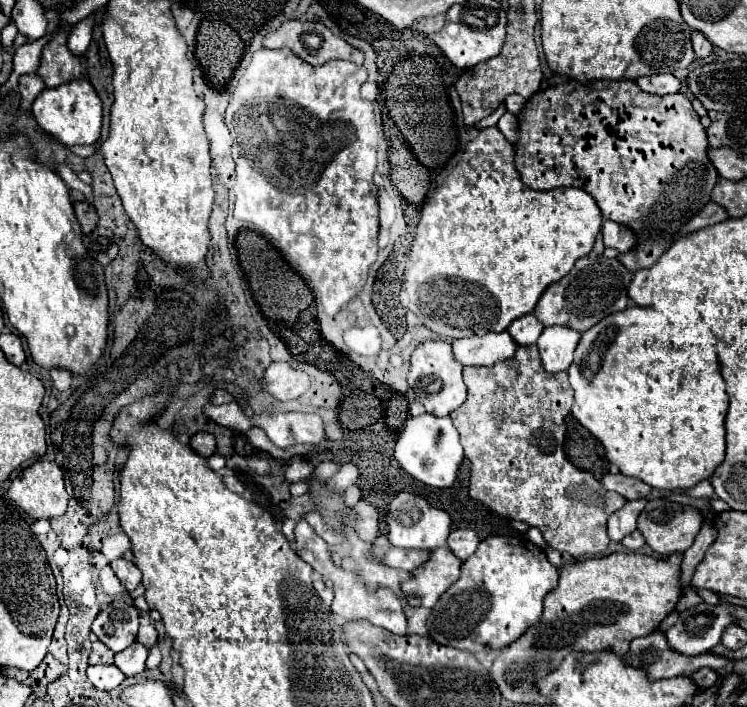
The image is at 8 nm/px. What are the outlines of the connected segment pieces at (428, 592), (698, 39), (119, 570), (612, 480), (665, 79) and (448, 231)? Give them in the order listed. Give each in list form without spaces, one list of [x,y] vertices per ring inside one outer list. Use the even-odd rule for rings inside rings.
[[[438,547],[432,551],[426,565],[412,571],[412,577],[400,583],[404,601],[410,607],[432,607],[440,595],[458,579],[462,561],[448,549]]]
[[[692,31],[692,47],[696,57],[708,57],[712,51],[712,43],[698,31]]]
[[[116,559],[116,561],[112,561],[110,565],[112,565],[116,577],[122,581],[122,585],[124,585],[128,591],[134,591],[134,589],[140,585],[142,573],[140,573],[140,569],[138,569],[134,563],[130,563],[130,561],[126,561],[126,559]]]
[[[606,475],[602,479],[604,489],[608,491],[616,491],[620,493],[624,499],[640,499],[646,497],[650,493],[650,487],[646,483],[642,483],[640,479],[634,477],[626,477],[626,475]]]
[[[658,73],[658,77],[638,77],[636,85],[654,95],[668,95],[668,93],[678,93],[680,81],[672,73]]]
[[[496,125],[480,129],[478,137],[466,145],[462,161],[422,207],[418,233],[404,270],[404,303],[410,329],[413,331],[413,321],[420,321],[442,339],[506,331],[514,319],[534,309],[548,285],[562,279],[576,259],[592,251],[600,227],[602,213],[590,193],[576,187],[550,191],[526,187],[514,169],[514,147],[508,139]]]

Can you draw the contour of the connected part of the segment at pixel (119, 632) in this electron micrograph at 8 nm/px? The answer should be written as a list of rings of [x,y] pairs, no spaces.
[[[116,601],[106,611],[100,611],[92,623],[96,637],[112,651],[124,651],[136,641],[138,609],[132,603]]]

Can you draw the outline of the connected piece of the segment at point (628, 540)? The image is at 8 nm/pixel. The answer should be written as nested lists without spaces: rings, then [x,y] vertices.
[[[634,531],[634,533],[630,533],[628,537],[624,537],[624,539],[622,539],[622,545],[624,545],[624,547],[628,547],[630,551],[640,549],[644,543],[646,543],[646,541],[644,541],[644,537],[642,537],[642,533],[640,533],[640,531]]]

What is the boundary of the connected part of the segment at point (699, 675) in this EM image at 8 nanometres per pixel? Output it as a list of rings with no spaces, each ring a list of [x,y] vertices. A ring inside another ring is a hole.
[[[702,667],[702,669],[698,669],[696,673],[692,673],[690,675],[690,679],[698,685],[698,689],[700,691],[704,691],[704,689],[708,689],[708,687],[712,687],[714,683],[716,683],[716,671],[712,671],[712,669],[708,669],[708,667]]]

